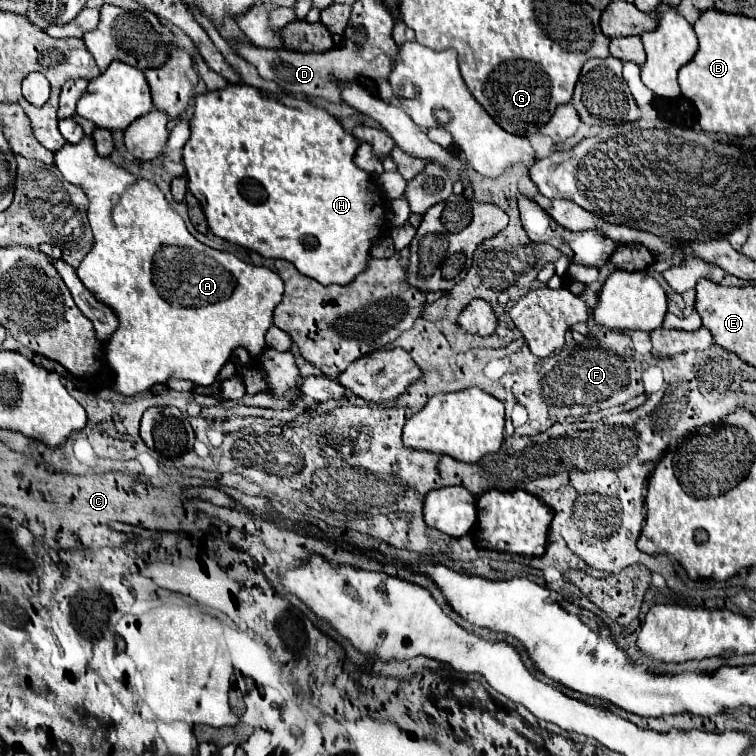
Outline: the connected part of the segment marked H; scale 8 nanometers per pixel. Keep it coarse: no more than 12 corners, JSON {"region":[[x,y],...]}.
{"region":[[196,96],[208,226],[346,286],[390,230],[360,142],[308,100]]}

